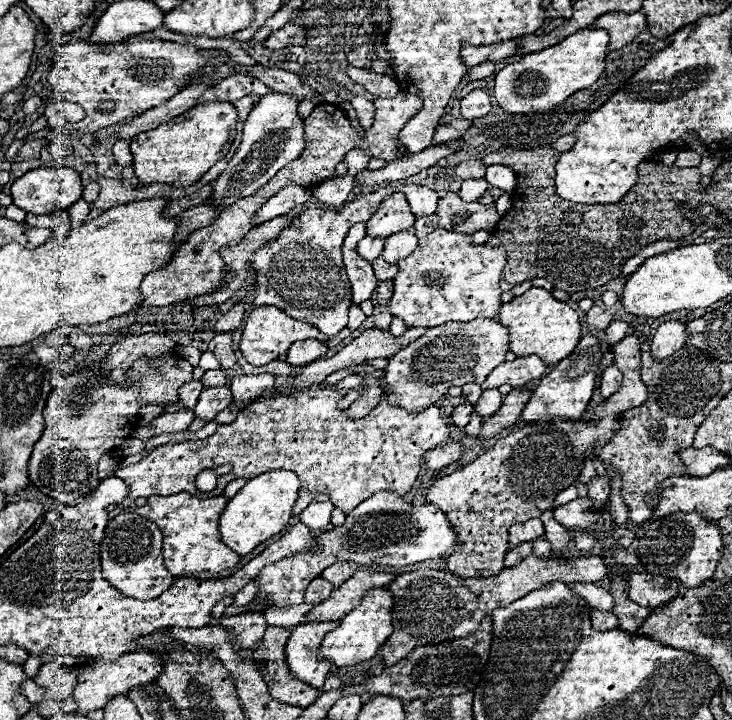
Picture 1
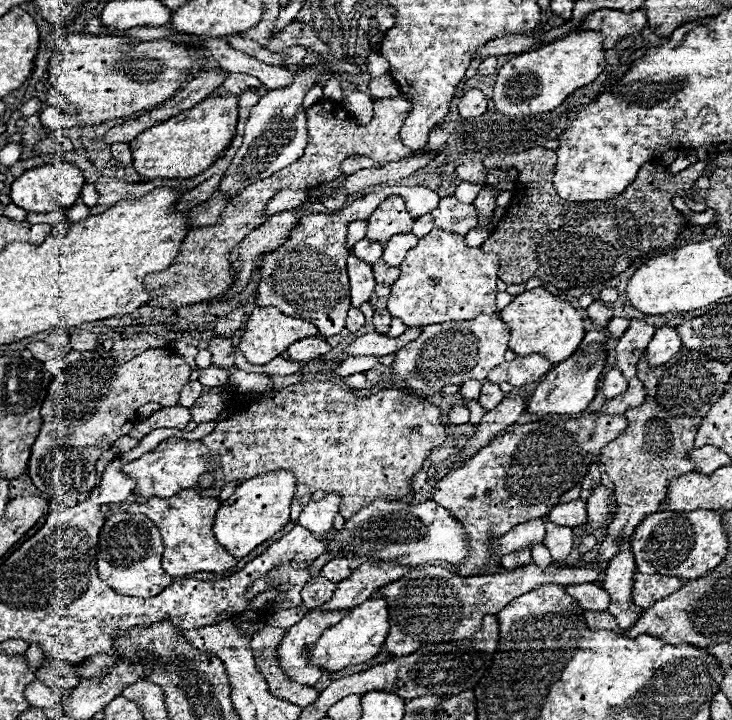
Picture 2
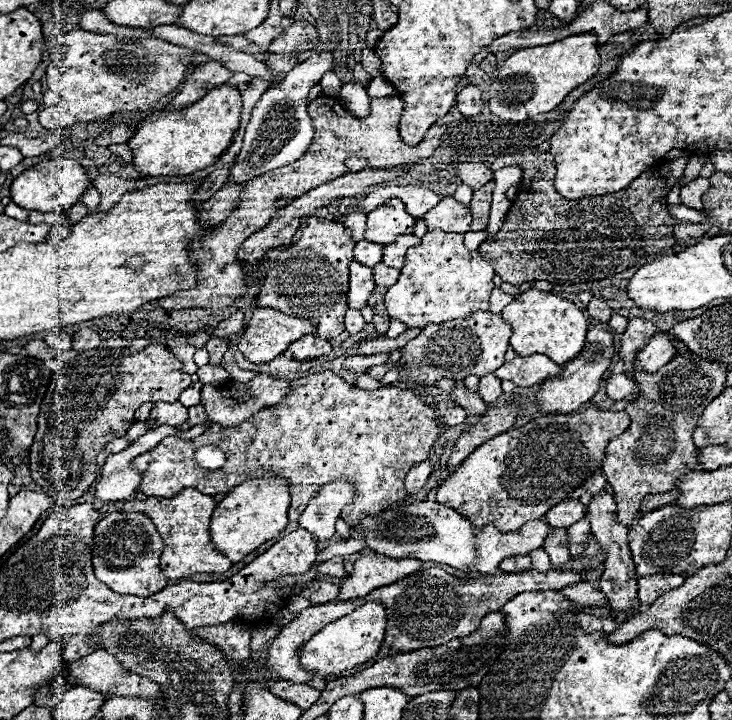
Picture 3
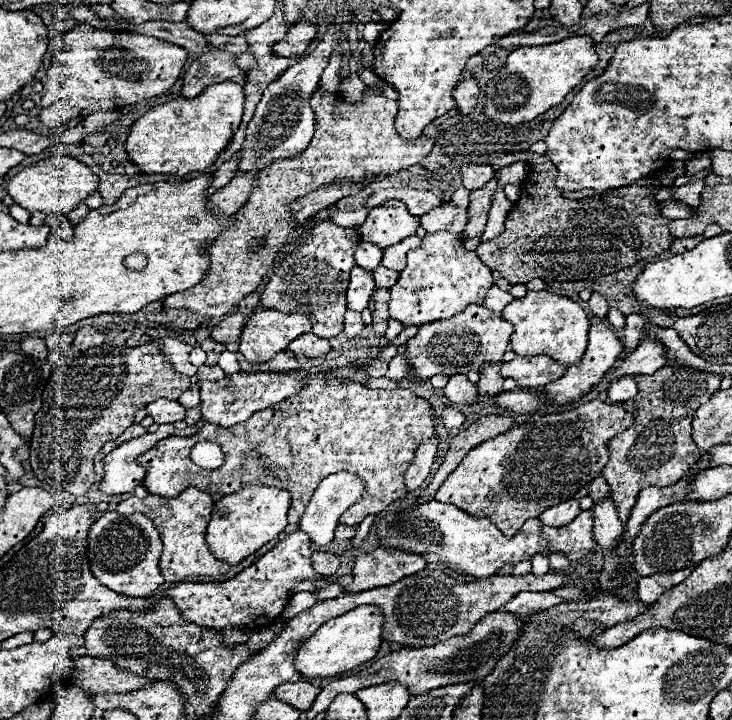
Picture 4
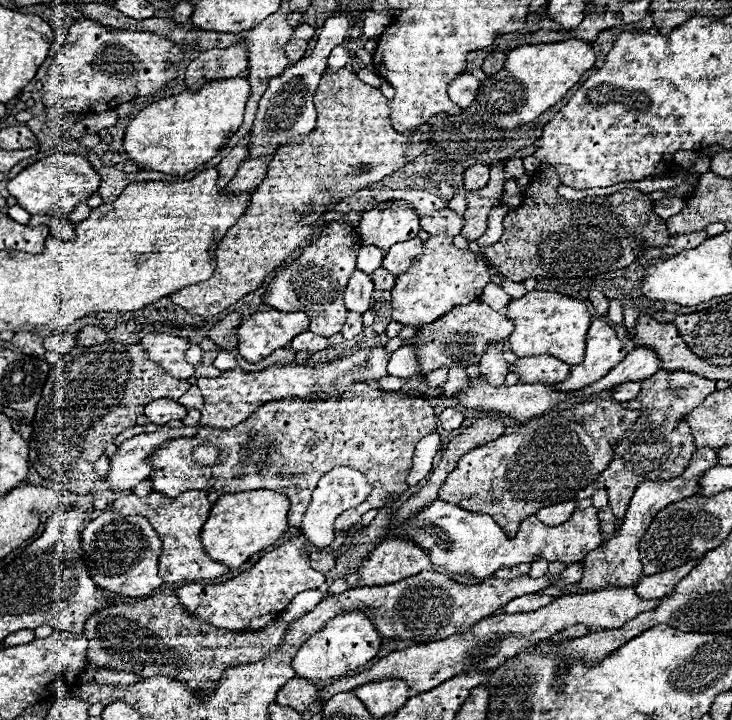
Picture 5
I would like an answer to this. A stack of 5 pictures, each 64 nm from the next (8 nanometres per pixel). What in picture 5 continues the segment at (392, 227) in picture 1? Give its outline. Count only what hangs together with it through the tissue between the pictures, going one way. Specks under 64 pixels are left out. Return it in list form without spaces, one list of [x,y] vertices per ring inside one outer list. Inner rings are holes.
[[[388,200],[364,212],[358,222],[358,234],[364,244],[388,250],[396,242],[416,238],[420,232],[418,220],[420,216],[416,216],[404,200]]]

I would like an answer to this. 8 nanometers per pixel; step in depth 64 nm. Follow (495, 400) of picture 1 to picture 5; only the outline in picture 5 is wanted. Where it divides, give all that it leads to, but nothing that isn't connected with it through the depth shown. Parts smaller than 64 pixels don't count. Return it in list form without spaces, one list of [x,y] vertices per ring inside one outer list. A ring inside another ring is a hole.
[[[494,346],[494,348],[488,348],[480,360],[480,374],[484,376],[484,380],[488,380],[488,384],[496,384],[496,386],[504,384],[508,364],[504,362],[502,354],[504,354],[504,348]]]

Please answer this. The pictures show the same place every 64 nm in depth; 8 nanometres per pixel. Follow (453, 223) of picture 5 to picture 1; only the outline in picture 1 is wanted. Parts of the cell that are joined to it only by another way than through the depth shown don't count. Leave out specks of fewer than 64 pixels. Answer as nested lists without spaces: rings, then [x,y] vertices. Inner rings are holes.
[[[456,192],[438,200],[436,214],[440,218],[440,228],[452,228],[452,232],[468,234],[478,230],[492,230],[500,220],[500,214],[496,214],[494,206],[466,202]]]

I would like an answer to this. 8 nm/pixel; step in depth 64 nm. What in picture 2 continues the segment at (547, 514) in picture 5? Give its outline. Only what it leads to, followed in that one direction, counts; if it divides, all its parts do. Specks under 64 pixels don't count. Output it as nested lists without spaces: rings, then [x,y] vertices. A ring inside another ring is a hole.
[[[572,500],[568,504],[558,504],[552,508],[550,512],[550,520],[558,526],[568,526],[568,528],[576,528],[580,524],[586,524],[586,500]]]

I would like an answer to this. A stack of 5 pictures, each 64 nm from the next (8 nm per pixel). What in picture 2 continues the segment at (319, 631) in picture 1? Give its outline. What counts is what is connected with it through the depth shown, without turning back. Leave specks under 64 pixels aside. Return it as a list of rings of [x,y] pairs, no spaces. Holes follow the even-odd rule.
[[[310,610],[298,624],[288,628],[284,640],[278,646],[278,662],[284,668],[284,672],[288,674],[288,678],[292,678],[294,682],[306,684],[306,686],[314,686],[320,682],[324,668],[310,664],[308,656],[304,656],[304,654],[306,654],[308,646],[316,644],[316,640],[320,638],[320,632],[324,632],[324,628],[330,628],[346,614],[348,614],[348,610],[346,612]]]

